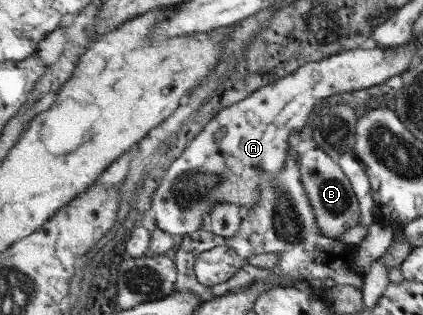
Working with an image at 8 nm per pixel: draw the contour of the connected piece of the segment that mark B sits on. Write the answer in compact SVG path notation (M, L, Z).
M314 147L300 157L301 181L307 190L313 206L319 229L327 237L337 238L351 227L357 227L362 220L359 200L354 187L343 171L340 162L334 160L326 151Z

